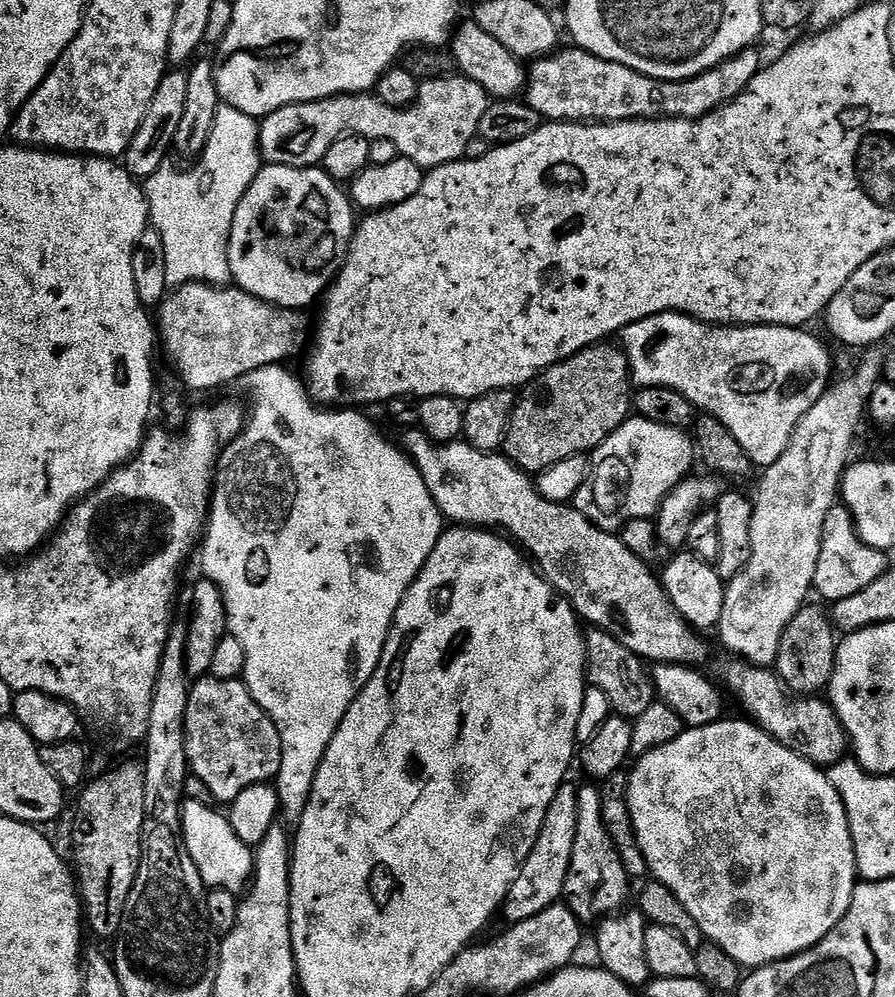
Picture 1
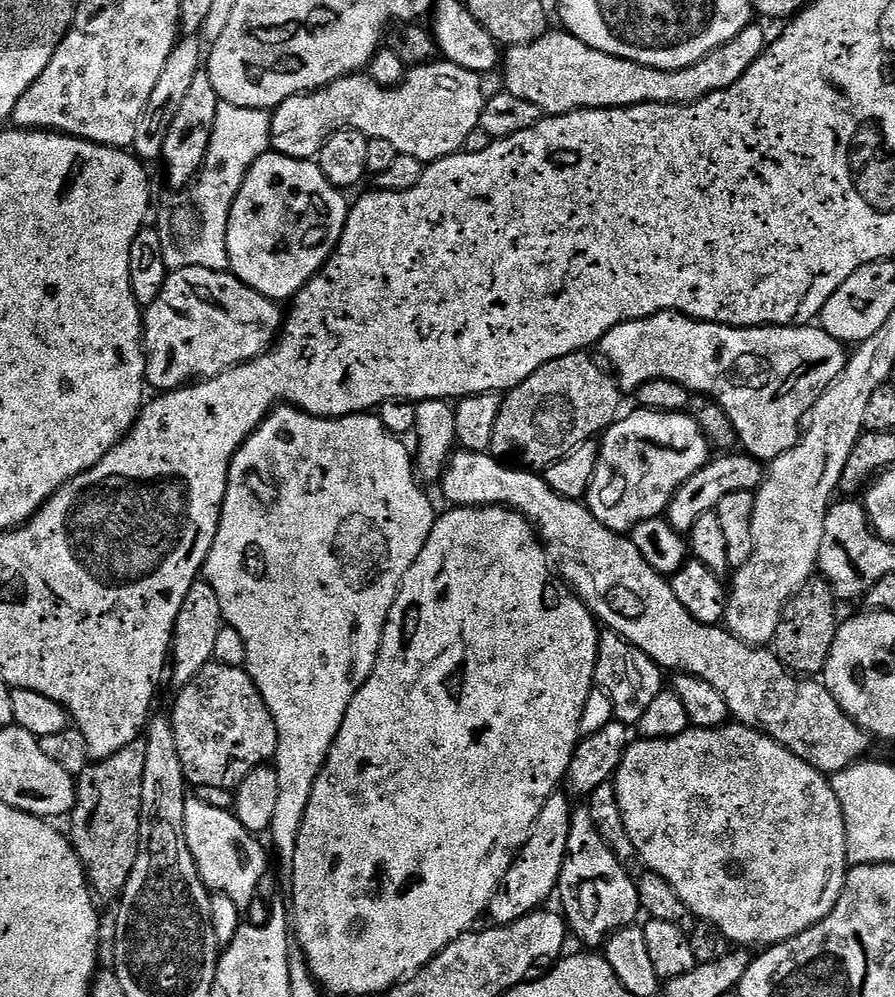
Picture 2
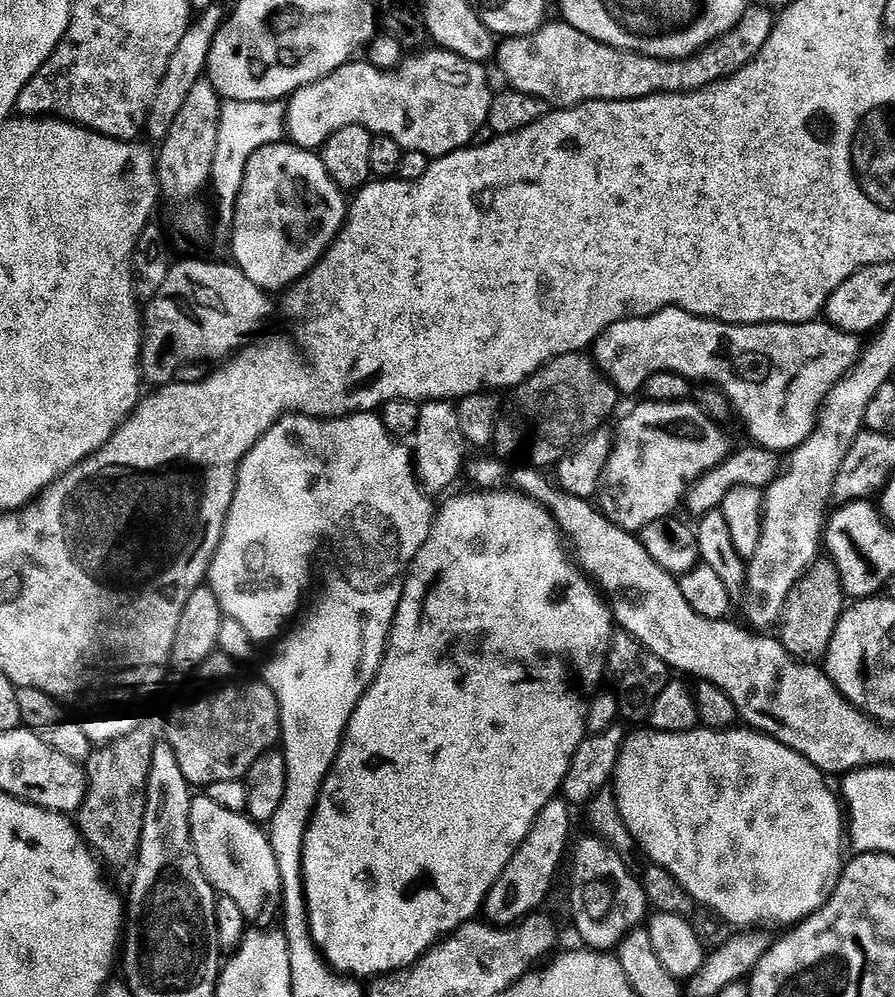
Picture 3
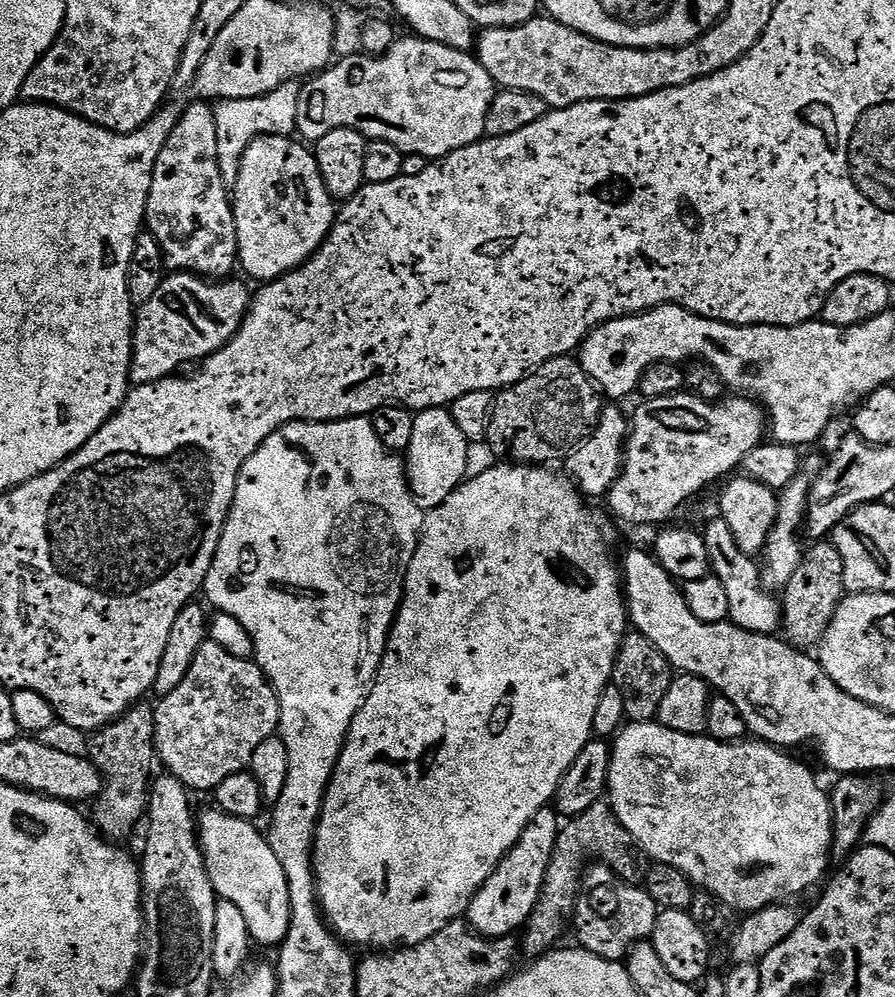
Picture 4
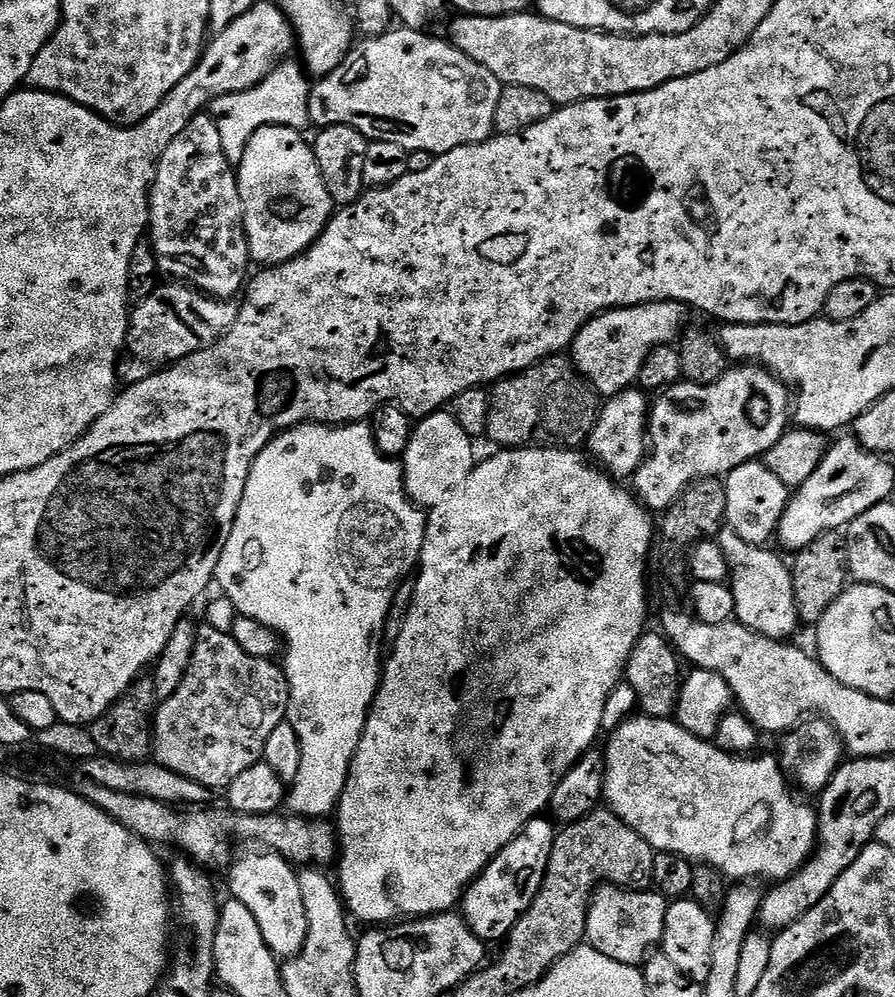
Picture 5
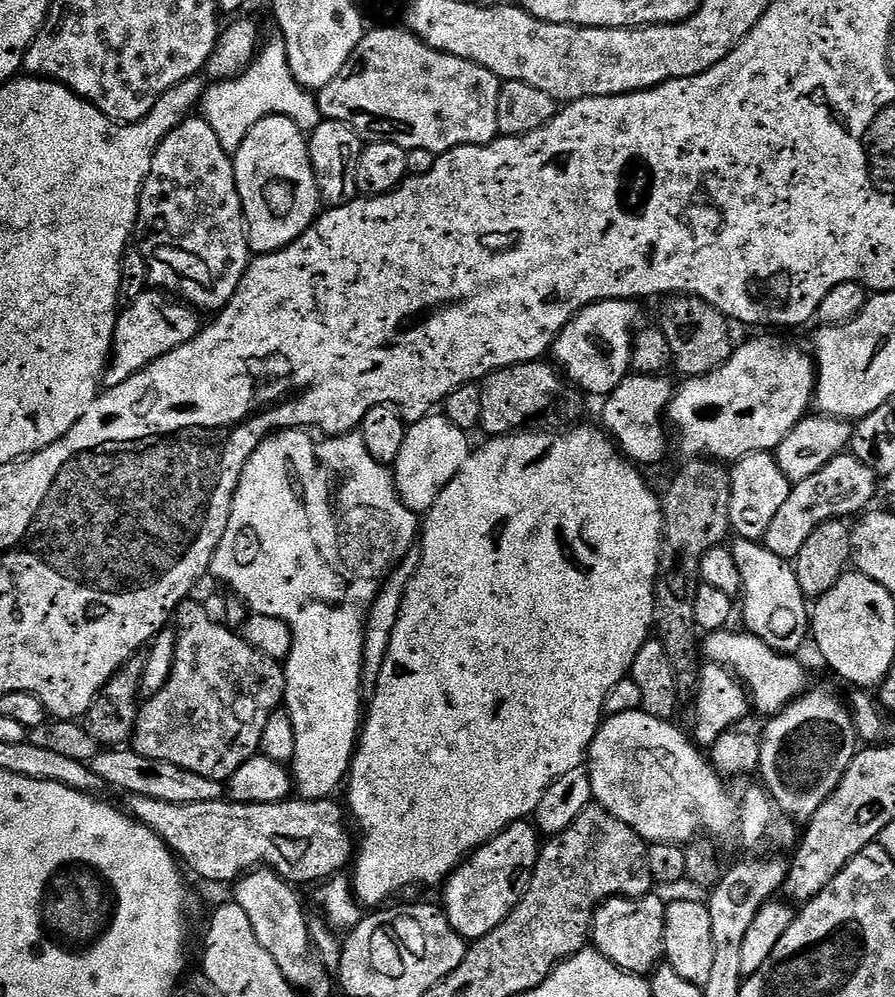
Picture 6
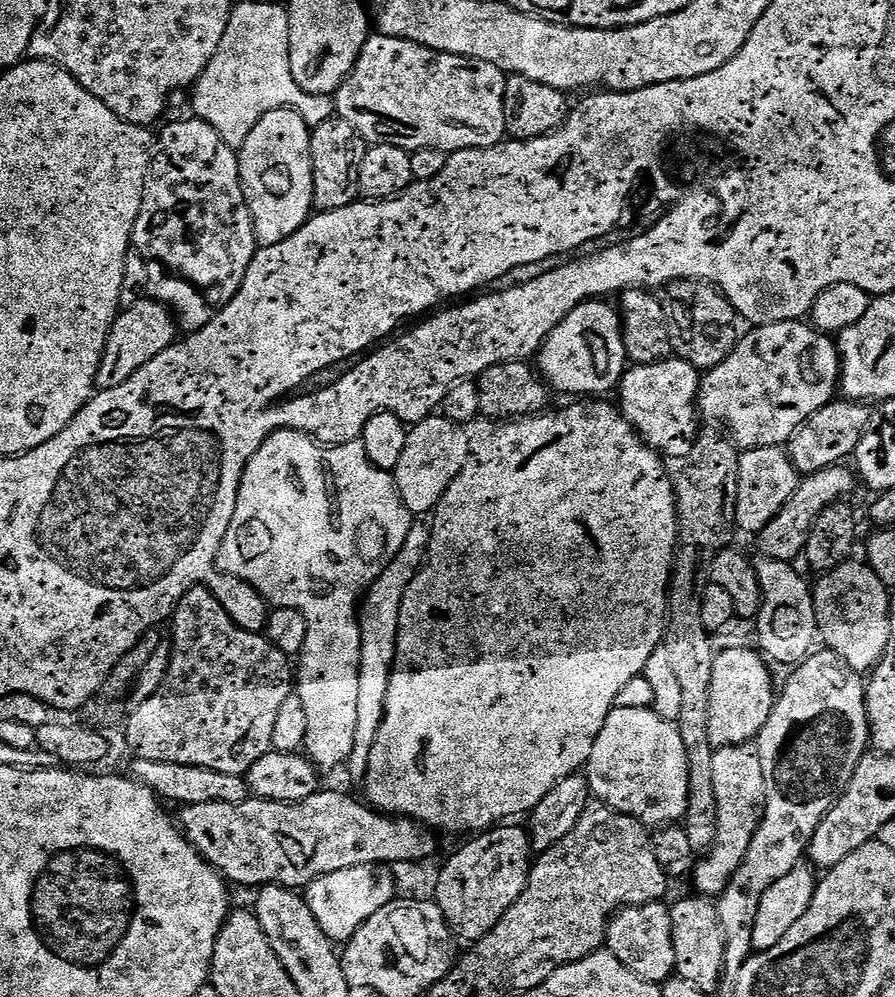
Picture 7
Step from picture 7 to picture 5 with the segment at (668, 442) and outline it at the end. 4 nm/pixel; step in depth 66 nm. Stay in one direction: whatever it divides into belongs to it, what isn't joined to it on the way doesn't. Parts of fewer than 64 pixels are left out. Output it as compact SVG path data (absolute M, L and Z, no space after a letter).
M636 386L627 388L625 392L607 397L599 405L596 413L596 424L588 435L586 448L591 459L617 481L624 482L627 476L628 479L635 477L636 471L643 466L650 451L648 439L650 400L647 398L649 399Z

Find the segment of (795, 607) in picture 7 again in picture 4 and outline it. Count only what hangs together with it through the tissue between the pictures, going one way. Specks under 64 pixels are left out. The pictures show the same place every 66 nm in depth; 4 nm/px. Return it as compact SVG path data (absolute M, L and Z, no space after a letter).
M723 518L707 521L705 528L708 529L703 529L702 535L708 542L708 551L712 554L712 569L722 586L726 586L726 594L730 597L728 620L737 624L739 628L760 632L763 636L779 633L782 628L782 604L777 597L775 600L764 589L761 565L740 549L734 534L730 532L730 526L726 526Z

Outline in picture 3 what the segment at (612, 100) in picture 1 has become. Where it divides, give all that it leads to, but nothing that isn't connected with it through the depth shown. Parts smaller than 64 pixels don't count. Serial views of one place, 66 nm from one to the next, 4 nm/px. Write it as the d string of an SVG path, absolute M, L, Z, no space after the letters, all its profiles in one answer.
M763 6L745 7L738 26L722 34L714 42L710 42L693 56L684 60L655 60L649 56L639 56L637 52L624 52L609 44L590 38L590 34L582 34L567 22L552 24L546 22L539 30L529 36L509 36L499 41L494 64L500 67L500 72L509 80L511 87L518 92L534 94L542 98L549 106L557 109L574 108L577 104L585 104L591 100L641 100L647 96L659 96L661 92L697 92L719 80L732 76L742 66L746 66L759 54L762 46L766 46L766 38L776 25L773 9Z

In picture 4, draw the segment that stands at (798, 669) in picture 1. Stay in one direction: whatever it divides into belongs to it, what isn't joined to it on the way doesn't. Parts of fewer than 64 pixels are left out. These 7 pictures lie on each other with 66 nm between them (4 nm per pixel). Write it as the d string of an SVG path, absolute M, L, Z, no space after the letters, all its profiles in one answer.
M831 542L811 546L800 559L798 570L794 570L794 578L782 589L782 632L792 647L801 650L819 645L846 595L842 554Z

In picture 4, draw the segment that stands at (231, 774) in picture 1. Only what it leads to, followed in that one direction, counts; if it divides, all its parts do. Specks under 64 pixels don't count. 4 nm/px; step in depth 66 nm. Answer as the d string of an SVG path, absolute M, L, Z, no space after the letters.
M211 638L198 649L182 684L170 694L159 697L158 703L154 711L159 763L164 763L168 767L165 769L177 776L185 788L193 793L211 793L222 786L222 782L226 782L230 774L245 771L251 765L254 750L258 750L258 746L262 746L266 738L277 735L280 727L280 700L259 664L252 658L235 657Z

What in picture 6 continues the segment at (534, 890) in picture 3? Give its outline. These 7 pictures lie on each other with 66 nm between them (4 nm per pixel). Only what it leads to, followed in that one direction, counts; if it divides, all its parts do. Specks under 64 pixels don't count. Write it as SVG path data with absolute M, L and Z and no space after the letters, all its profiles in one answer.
M517 820L515 824L499 832L493 840L477 848L448 877L442 888L442 891L444 891L442 912L443 915L447 916L450 926L454 926L454 930L458 935L469 942L481 940L486 934L493 932L520 905L526 890L530 886L532 875L536 872L536 863L540 861L541 847L542 836L535 823L528 820Z

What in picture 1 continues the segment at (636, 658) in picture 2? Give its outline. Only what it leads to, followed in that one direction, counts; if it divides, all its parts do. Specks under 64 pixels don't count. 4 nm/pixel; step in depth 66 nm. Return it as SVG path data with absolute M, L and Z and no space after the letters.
M593 627L585 635L588 651L588 679L591 687L602 690L611 704L611 711L627 720L637 720L651 704L657 703L656 683L652 681L649 665L641 656L630 651L618 638Z

